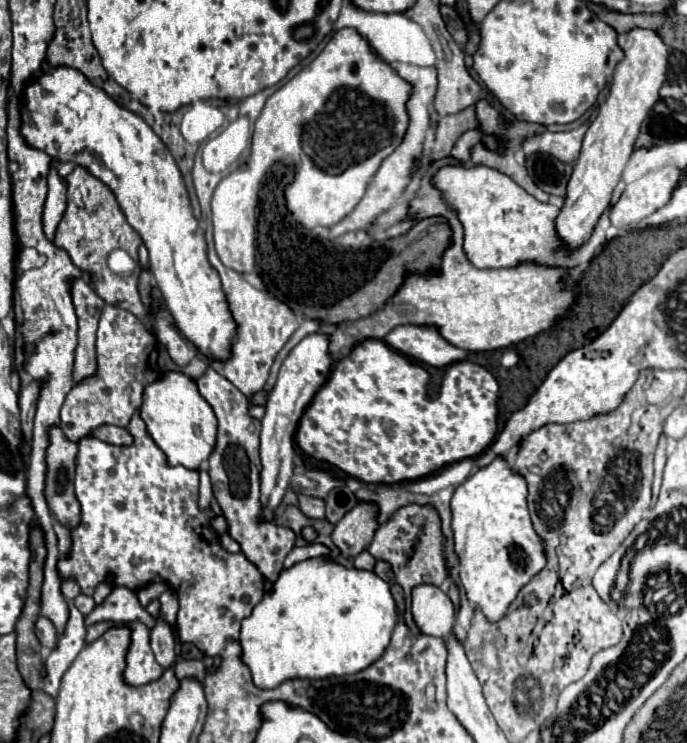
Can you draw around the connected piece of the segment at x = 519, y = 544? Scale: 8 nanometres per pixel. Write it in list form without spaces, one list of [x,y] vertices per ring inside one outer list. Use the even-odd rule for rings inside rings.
[[[502,458],[478,470],[454,490],[452,530],[460,558],[460,580],[470,604],[480,608],[490,622],[500,620],[520,588],[546,564],[542,542],[532,528],[526,506],[526,480]]]

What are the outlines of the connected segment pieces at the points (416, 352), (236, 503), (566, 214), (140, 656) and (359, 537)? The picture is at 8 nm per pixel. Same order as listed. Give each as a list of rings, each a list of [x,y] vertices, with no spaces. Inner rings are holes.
[[[402,324],[390,330],[384,338],[384,342],[394,348],[396,352],[410,356],[422,364],[428,366],[448,366],[454,362],[460,362],[466,358],[466,350],[456,348],[454,344],[448,344],[440,336],[440,330],[436,326],[416,326],[416,324]]]
[[[208,368],[202,378],[198,378],[200,394],[214,408],[218,418],[218,442],[216,450],[210,456],[210,480],[214,498],[218,500],[222,514],[228,522],[228,534],[236,540],[246,554],[246,558],[270,580],[274,582],[280,574],[286,554],[296,544],[296,534],[290,528],[260,522],[260,420],[248,414],[250,400],[222,374],[214,368]]]
[[[634,28],[626,34],[620,34],[618,44],[624,50],[624,60],[618,62],[610,84],[610,94],[600,106],[598,116],[594,118],[584,136],[582,152],[568,182],[568,196],[556,220],[558,236],[568,248],[578,248],[580,244],[584,244],[590,238],[600,214],[610,206],[612,190],[618,184],[622,170],[634,150],[640,126],[648,116],[650,108],[660,100],[658,90],[666,82],[668,46],[656,30]]]
[[[138,621],[130,623],[131,643],[128,656],[126,656],[126,672],[124,678],[132,686],[148,684],[158,678],[156,660],[152,656],[150,640],[148,640],[148,628]]]
[[[358,502],[358,506],[336,524],[332,538],[336,546],[342,550],[342,556],[350,558],[358,556],[362,550],[370,546],[376,528],[376,504]]]

